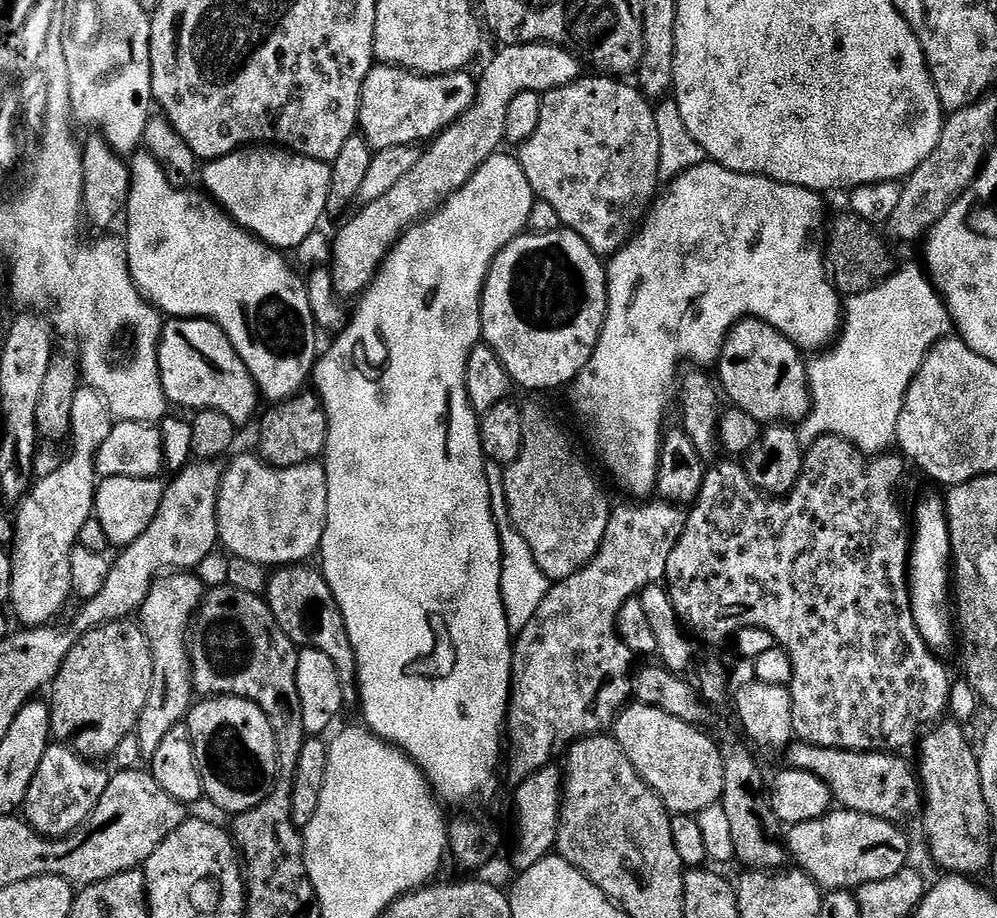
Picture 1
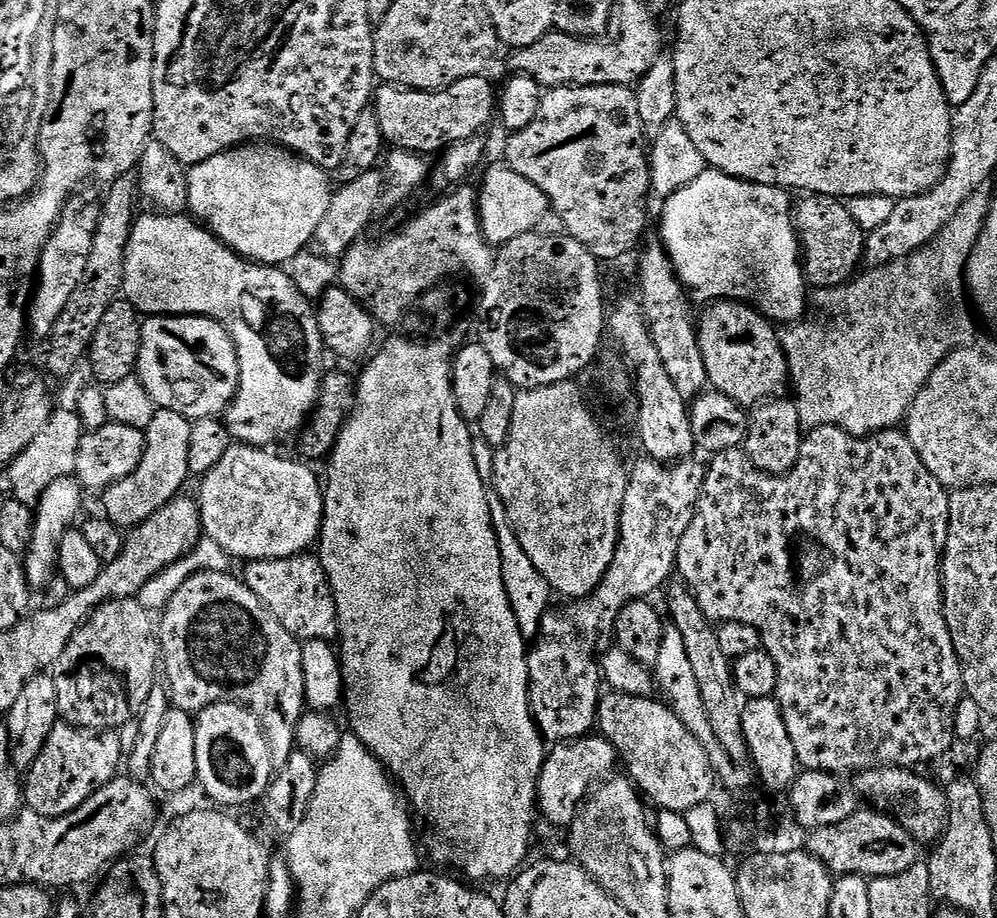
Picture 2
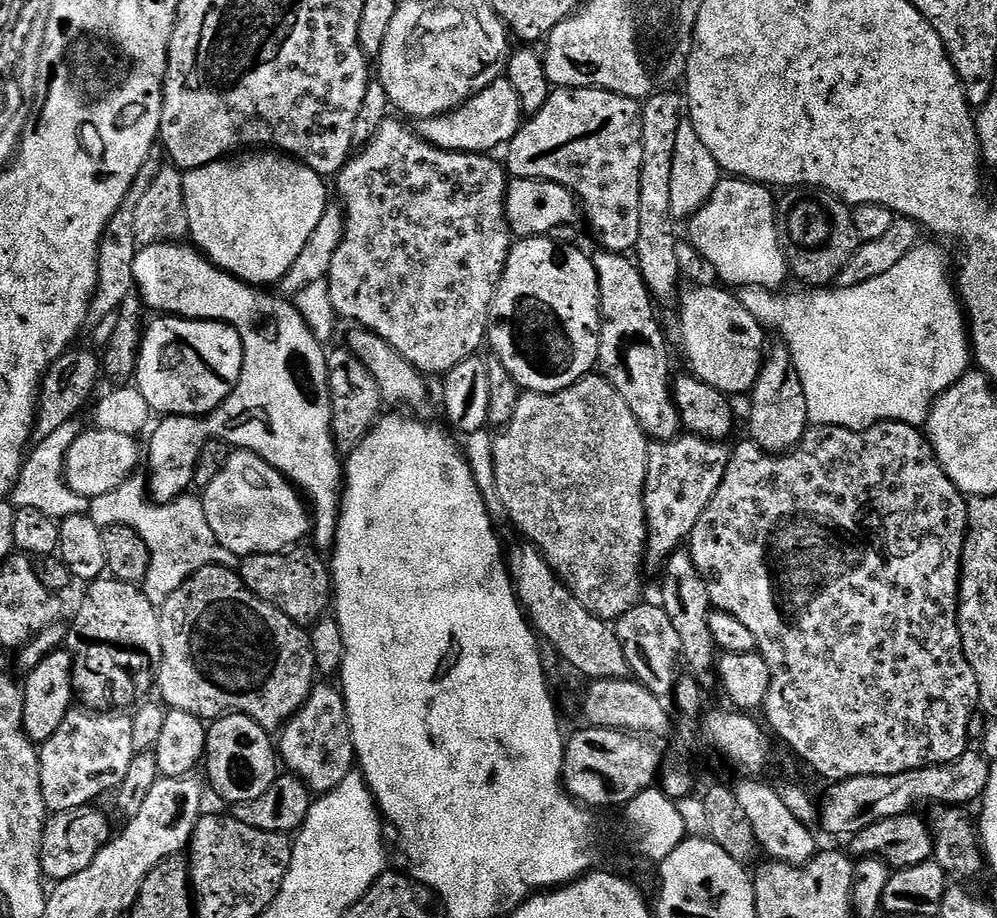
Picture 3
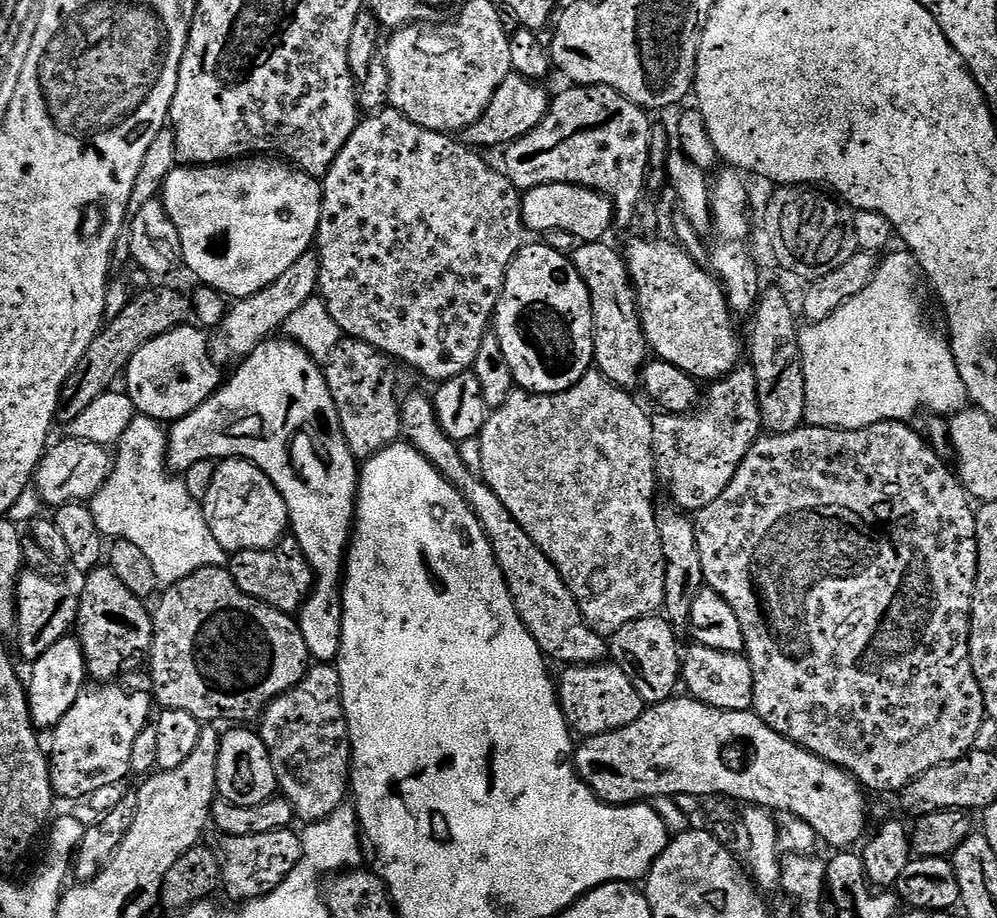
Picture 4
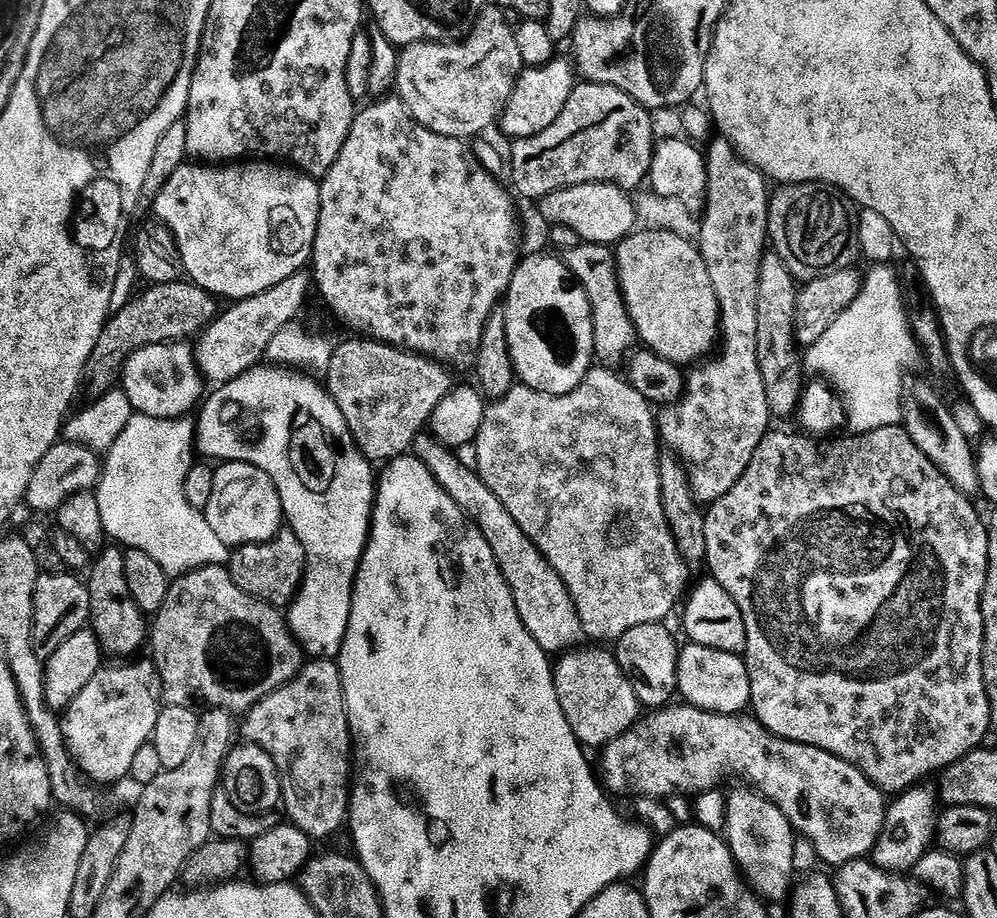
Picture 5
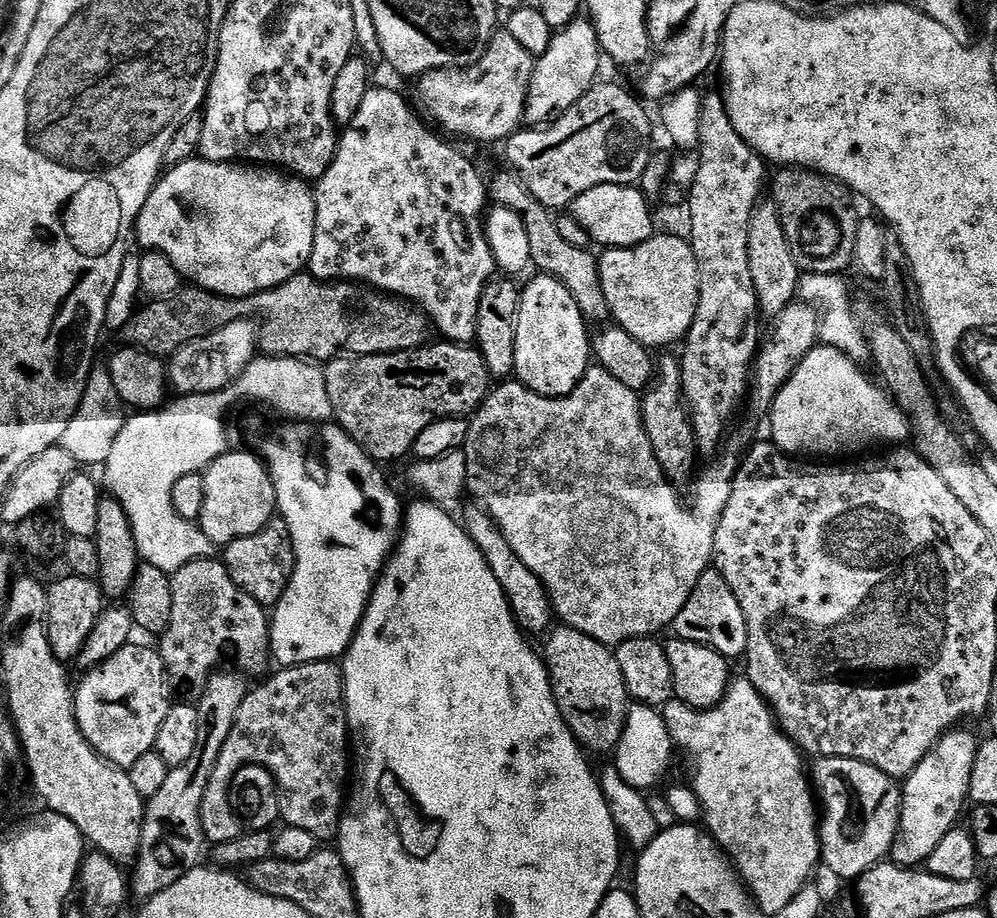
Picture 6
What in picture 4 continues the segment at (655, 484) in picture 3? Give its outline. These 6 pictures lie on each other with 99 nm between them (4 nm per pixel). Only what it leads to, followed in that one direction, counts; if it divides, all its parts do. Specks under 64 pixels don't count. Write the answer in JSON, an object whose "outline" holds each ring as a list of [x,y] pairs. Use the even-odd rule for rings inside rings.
{"outline":[[[741,366],[715,381],[707,389],[706,399],[696,411],[686,416],[673,412],[652,416],[652,452],[656,455],[656,479],[668,491],[667,499],[677,508],[689,514],[701,512],[714,498],[720,497],[722,490],[730,486],[730,478],[738,474],[742,458],[750,454],[750,446],[762,434],[760,407],[758,406],[758,378],[751,366]]]}

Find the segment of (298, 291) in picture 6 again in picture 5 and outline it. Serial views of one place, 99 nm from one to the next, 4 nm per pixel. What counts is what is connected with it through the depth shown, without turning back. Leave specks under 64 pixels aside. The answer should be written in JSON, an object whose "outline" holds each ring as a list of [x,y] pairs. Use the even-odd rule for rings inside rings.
{"outline":[[[181,278],[169,284],[153,284],[145,289],[141,296],[134,297],[129,304],[124,304],[121,308],[119,305],[109,315],[102,334],[98,334],[98,342],[94,342],[90,358],[86,358],[86,370],[82,370],[80,379],[80,392],[83,399],[85,396],[85,401],[102,398],[117,387],[124,363],[128,361],[130,354],[146,346],[191,341],[199,337],[218,315],[217,297],[187,279]]]}

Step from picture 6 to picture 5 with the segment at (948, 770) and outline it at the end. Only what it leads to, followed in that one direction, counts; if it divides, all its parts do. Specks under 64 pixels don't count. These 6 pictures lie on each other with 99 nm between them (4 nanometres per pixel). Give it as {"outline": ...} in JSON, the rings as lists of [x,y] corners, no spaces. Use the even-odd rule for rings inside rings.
{"outline":[[[928,786],[908,788],[893,799],[896,800],[893,804],[891,801],[887,805],[880,837],[870,853],[872,863],[882,870],[897,874],[911,873],[918,866],[918,858],[922,858],[933,847],[938,819],[938,796],[933,789],[932,793],[924,787]]]}

